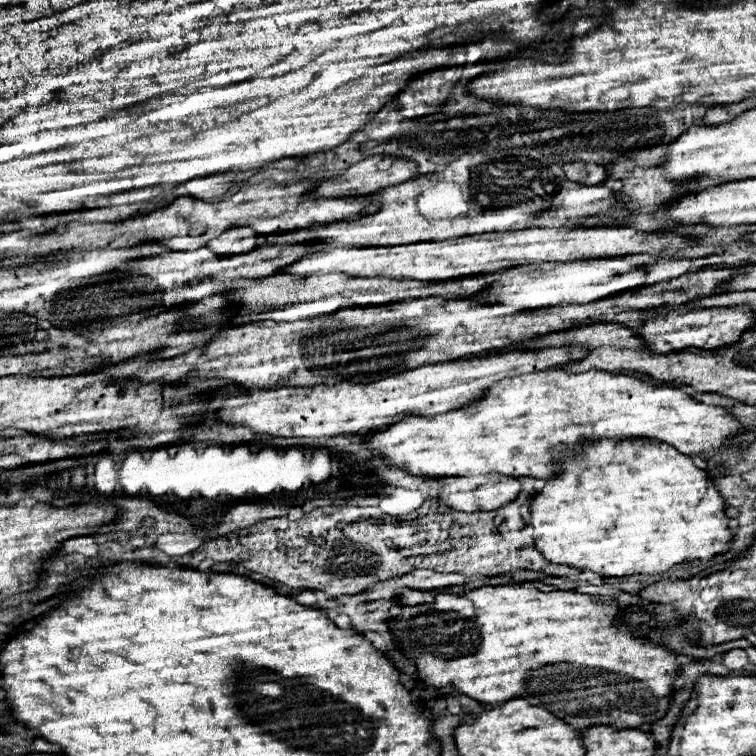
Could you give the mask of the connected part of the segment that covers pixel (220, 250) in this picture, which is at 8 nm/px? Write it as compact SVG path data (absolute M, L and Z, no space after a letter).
M234 227L226 230L207 247L218 256L247 253L267 242L267 236L259 235L249 227Z

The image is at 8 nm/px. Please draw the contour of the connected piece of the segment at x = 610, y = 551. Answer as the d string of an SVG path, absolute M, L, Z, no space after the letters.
M599 440L599 442L583 442L575 448L577 454L573 457L565 457L561 460L559 468L562 471L559 476L547 480L545 488L533 498L531 502L531 526L535 532L535 548L553 564L565 564L579 570L591 570L605 578L609 576L633 576L633 574L663 574L675 564L701 560L707 562L717 554L725 554L731 548L733 532L729 530L729 518L725 516L725 502L715 484L709 480L705 470L699 470L689 456L683 456L669 444L647 444L647 440L635 440L635 444L611 444L611 440Z

